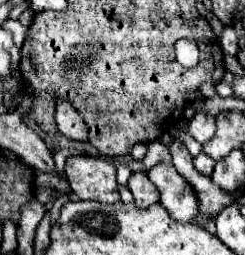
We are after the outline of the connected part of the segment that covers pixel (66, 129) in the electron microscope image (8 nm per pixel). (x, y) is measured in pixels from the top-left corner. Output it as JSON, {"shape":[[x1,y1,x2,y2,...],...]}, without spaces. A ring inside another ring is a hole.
{"shape":[[68,101,56,103,56,125,58,125,58,131,64,133,68,139,76,139,76,141,88,139,88,127,84,119]]}

